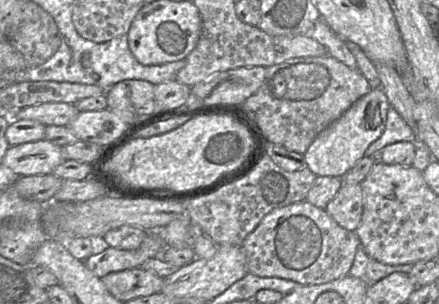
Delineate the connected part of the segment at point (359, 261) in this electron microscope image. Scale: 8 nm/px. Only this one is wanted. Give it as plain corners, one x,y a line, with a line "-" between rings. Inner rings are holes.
358,246
349,275
363,280
368,286
387,277
393,272
409,274
413,264
388,265
371,258
361,246

